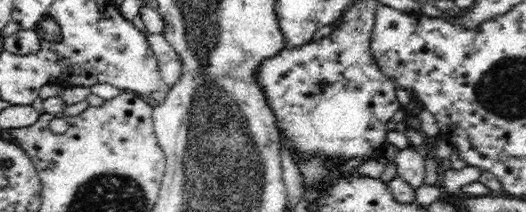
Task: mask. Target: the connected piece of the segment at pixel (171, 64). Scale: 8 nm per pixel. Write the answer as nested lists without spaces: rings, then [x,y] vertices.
[[[148,34],[148,43],[159,63],[159,70],[166,89],[177,84],[182,75],[182,60],[171,43],[162,35]]]

